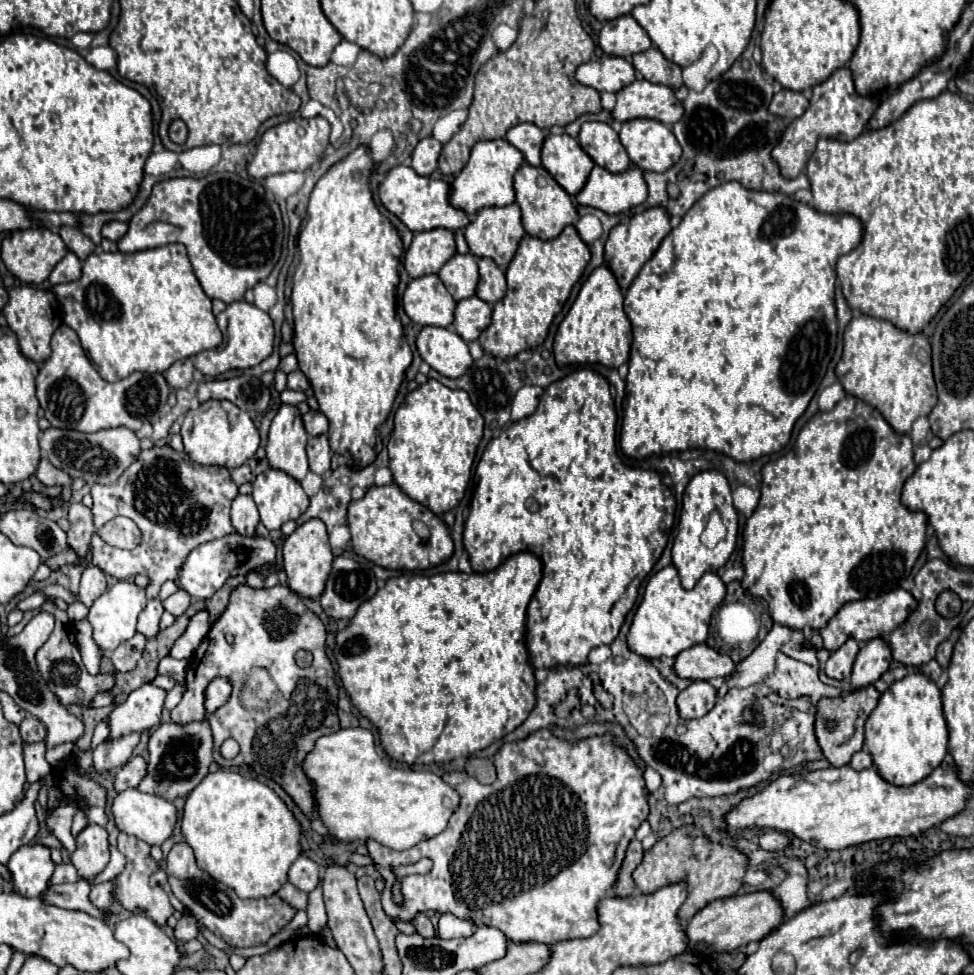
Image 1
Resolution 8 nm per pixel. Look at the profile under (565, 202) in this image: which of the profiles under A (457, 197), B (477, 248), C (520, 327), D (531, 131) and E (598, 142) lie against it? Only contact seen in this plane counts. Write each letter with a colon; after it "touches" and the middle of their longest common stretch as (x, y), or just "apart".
A: touches (512, 181)
B: touches (521, 217)
C: touches (549, 239)
D: touches (532, 165)
E: apart

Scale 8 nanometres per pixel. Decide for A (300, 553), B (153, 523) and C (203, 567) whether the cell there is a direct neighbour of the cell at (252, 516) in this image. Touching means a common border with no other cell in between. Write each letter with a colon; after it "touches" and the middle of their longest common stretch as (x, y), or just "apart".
A: apart
B: touches (230, 515)
C: touches (245, 535)

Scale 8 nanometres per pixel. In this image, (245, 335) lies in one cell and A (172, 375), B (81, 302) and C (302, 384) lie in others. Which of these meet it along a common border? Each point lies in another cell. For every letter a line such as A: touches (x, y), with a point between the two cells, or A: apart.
A: touches (194, 365)
B: touches (205, 349)
C: apart

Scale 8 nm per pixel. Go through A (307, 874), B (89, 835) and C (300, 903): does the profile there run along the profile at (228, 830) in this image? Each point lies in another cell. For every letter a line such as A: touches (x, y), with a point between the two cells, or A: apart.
A: touches (291, 866)
B: apart
C: touches (281, 887)

